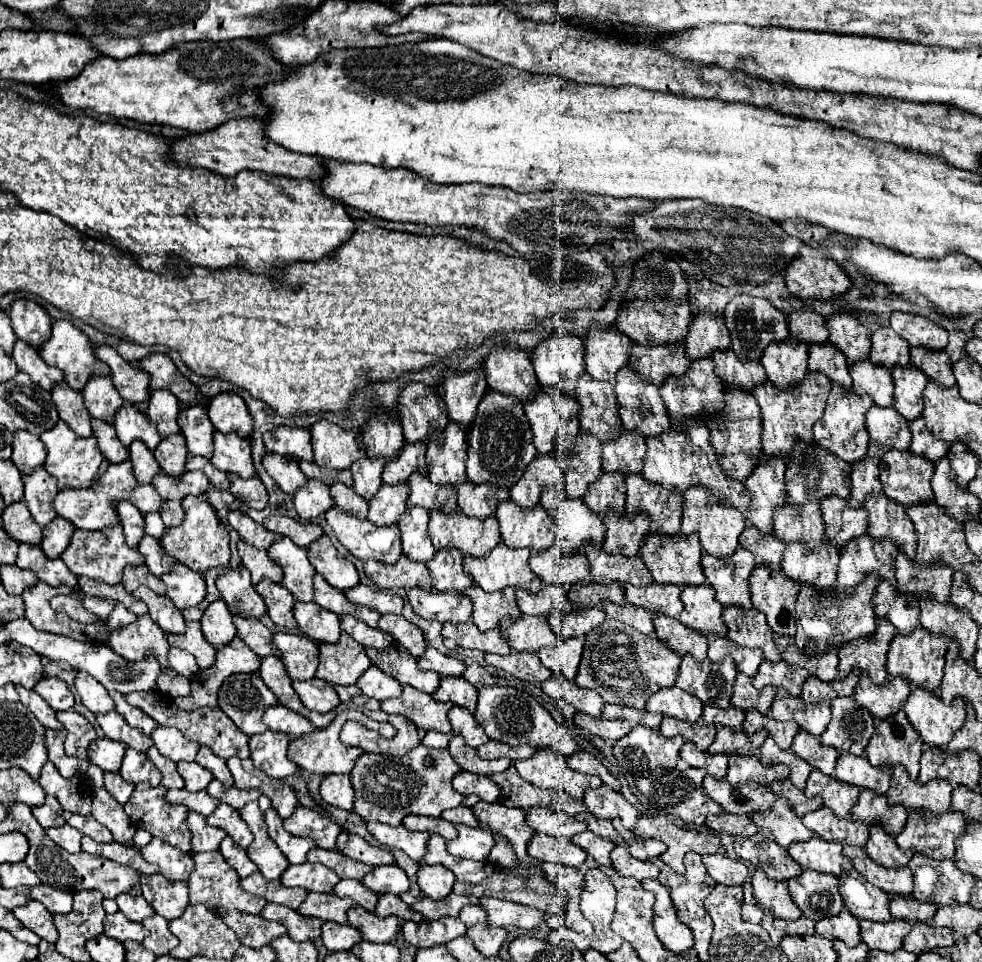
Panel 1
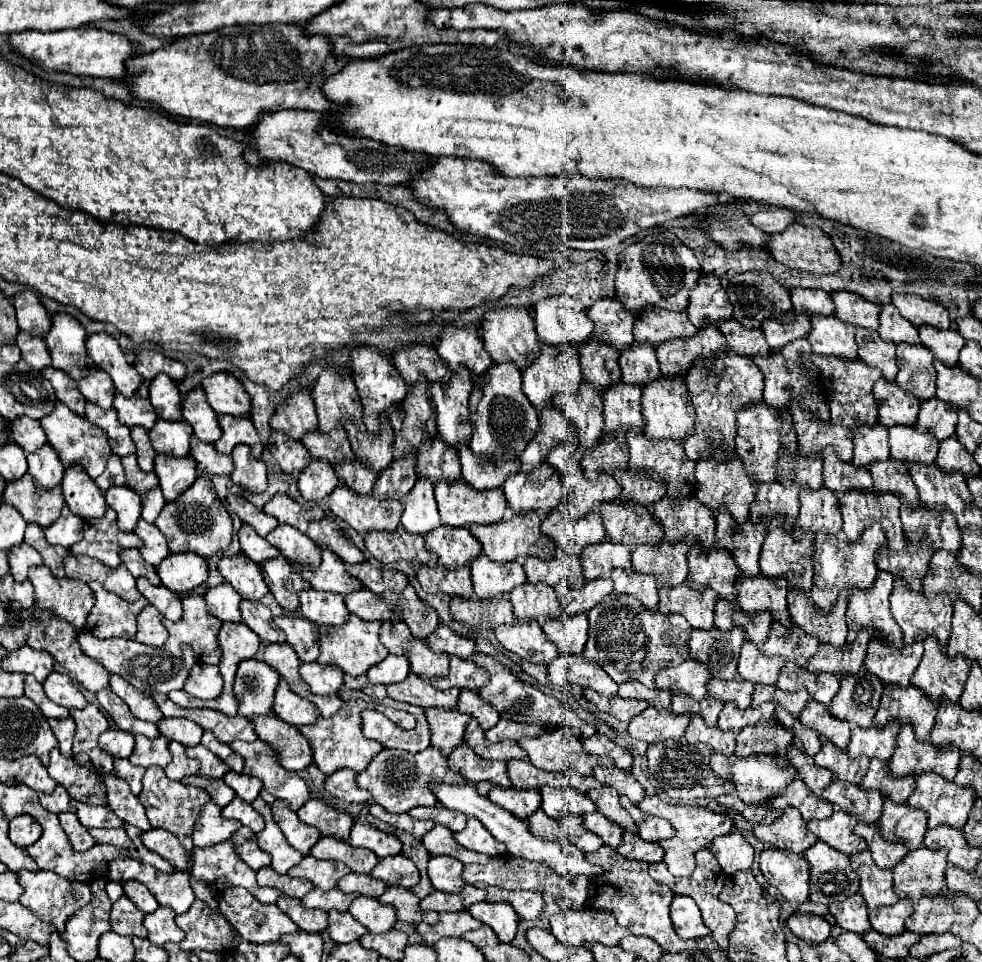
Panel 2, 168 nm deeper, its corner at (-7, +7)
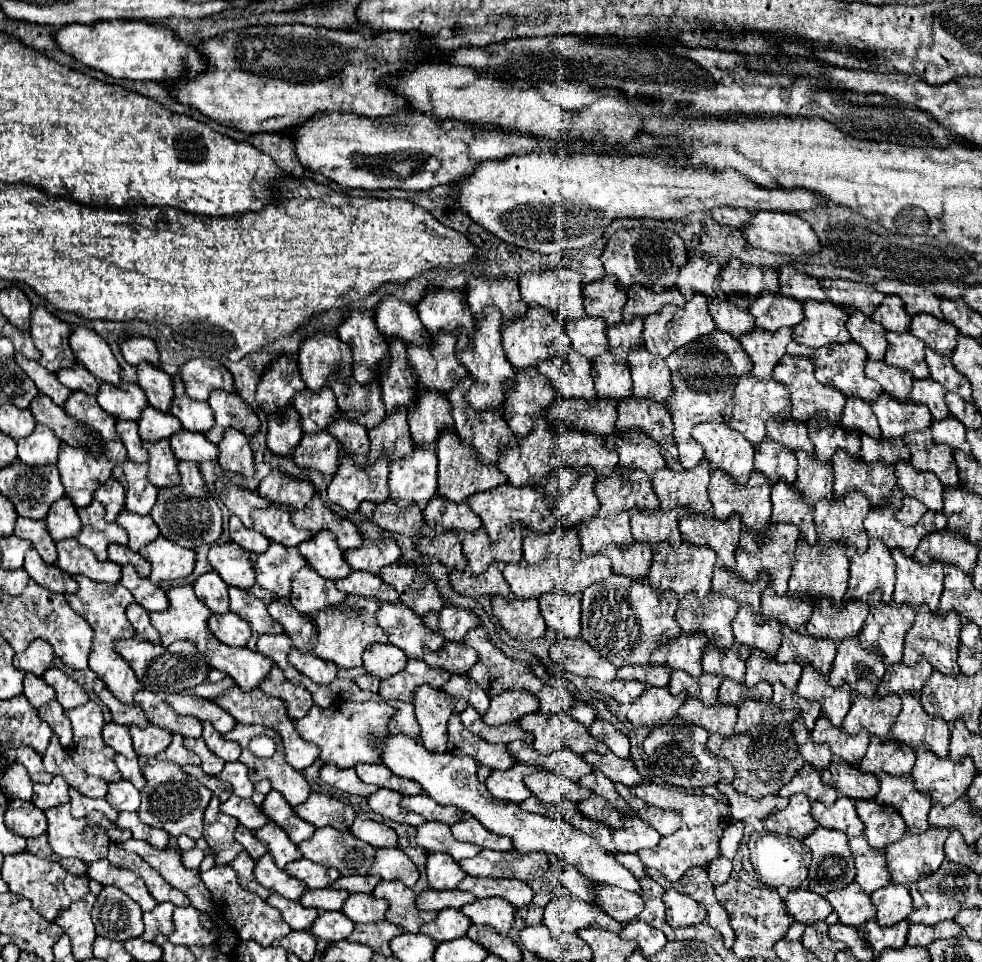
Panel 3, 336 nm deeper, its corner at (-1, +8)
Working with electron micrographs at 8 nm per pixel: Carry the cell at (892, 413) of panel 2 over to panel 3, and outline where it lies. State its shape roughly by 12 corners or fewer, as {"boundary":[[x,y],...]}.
{"boundary":[[867,360],[867,378],[897,400],[909,398],[911,372]]}

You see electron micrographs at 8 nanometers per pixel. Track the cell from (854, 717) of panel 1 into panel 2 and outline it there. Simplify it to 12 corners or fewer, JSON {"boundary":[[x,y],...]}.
{"boundary":[[871,673],[843,677],[829,713],[869,729],[883,685]]}

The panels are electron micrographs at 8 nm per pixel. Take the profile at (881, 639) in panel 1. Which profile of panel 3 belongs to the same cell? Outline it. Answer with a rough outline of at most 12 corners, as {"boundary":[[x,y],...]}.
{"boundary":[[881,538],[851,556],[849,598],[881,590],[891,600],[895,568]]}

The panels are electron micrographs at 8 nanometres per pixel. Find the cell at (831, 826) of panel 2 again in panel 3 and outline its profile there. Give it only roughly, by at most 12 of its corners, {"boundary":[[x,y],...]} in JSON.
{"boundary":[[839,796],[833,806],[813,802],[813,816],[825,828],[847,836],[863,834],[855,804]]}

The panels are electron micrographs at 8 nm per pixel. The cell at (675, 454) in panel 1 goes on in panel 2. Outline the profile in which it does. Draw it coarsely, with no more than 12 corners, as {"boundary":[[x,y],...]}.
{"boundary":[[683,379],[643,387],[645,437],[683,445],[695,407]]}

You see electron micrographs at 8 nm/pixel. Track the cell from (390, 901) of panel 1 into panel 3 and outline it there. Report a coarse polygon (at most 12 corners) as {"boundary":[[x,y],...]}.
{"boundary":[[381,880],[375,898],[389,900],[385,918],[407,932],[437,912],[417,910],[415,892],[399,880]]}

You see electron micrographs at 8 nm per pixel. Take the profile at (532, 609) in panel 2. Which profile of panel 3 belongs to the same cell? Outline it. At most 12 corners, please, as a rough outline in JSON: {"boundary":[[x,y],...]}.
{"boundary":[[549,560],[505,564],[503,576],[519,598],[555,590]]}

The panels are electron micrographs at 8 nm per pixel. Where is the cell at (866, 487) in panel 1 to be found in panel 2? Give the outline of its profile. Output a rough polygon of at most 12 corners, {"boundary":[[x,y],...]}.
{"boundary":[[887,429],[853,433],[853,465],[889,459]]}

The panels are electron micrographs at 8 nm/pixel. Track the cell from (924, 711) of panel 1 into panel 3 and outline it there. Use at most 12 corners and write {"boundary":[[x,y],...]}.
{"boundary":[[927,604],[905,636],[903,664],[927,658],[955,676],[959,612]]}

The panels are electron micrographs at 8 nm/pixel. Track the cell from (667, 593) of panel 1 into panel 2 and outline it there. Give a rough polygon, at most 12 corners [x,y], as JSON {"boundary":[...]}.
{"boundary":[[687,545],[637,547],[635,573],[651,573],[657,587],[683,585]]}

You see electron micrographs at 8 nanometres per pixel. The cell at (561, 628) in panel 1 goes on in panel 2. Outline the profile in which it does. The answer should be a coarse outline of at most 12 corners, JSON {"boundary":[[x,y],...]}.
{"boundary":[[609,577],[559,589],[565,615],[589,613],[613,591]]}

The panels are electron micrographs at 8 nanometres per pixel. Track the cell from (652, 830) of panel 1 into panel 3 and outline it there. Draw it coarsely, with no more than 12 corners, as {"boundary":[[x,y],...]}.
{"boundary":[[639,784],[651,806],[677,808],[683,824],[637,852],[647,868],[679,880],[721,856],[727,802]]}

